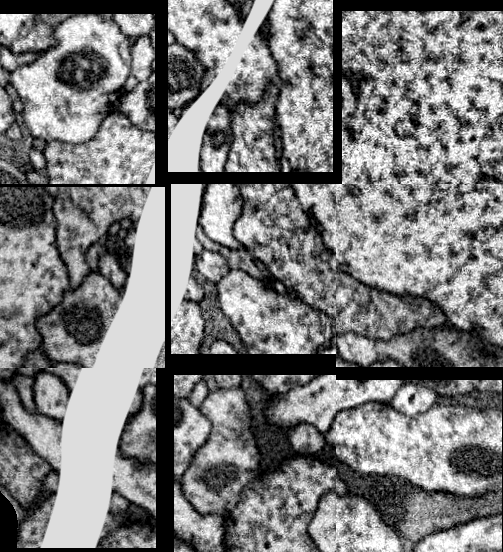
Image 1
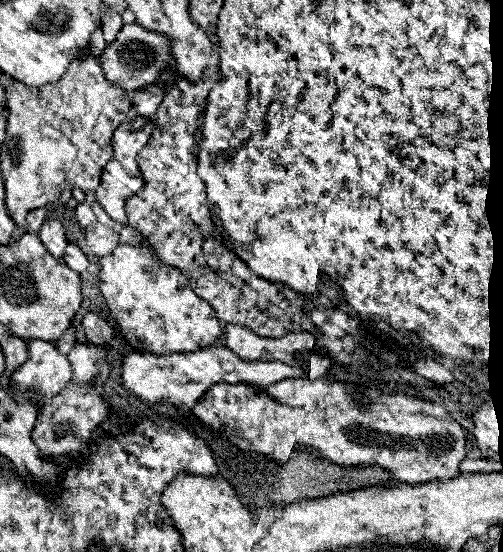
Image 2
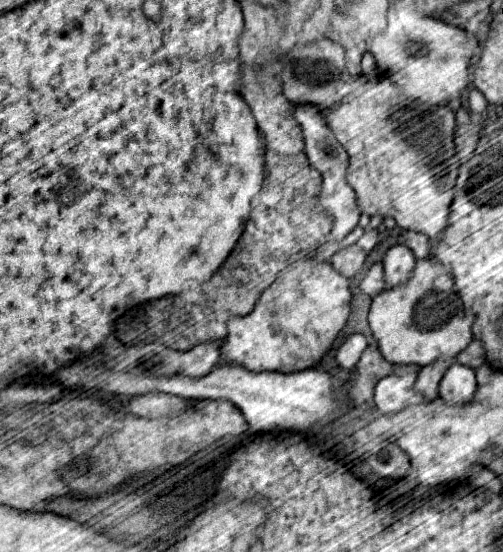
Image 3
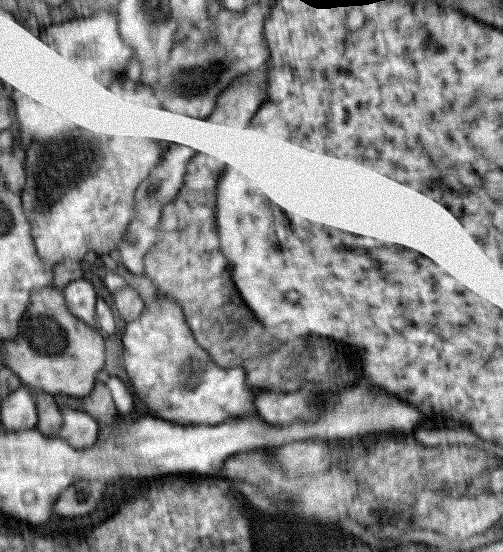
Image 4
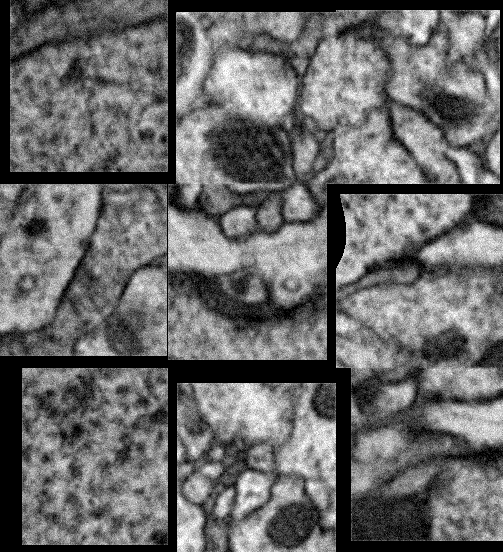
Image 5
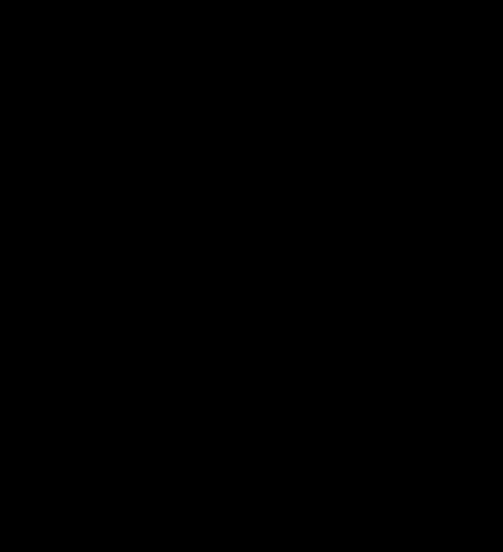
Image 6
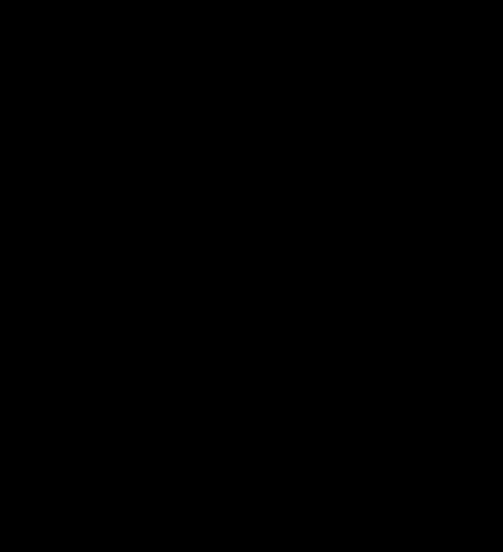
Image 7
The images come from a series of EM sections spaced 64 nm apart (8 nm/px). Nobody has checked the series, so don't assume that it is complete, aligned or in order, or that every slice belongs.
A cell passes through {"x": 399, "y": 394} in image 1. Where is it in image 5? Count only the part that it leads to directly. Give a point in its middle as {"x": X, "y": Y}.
{"x": 376, "y": 448}

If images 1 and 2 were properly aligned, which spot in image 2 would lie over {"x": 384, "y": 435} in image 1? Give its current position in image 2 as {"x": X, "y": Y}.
{"x": 261, "y": 417}

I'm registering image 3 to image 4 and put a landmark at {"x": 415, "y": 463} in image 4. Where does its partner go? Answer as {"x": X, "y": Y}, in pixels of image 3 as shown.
{"x": 58, "y": 418}

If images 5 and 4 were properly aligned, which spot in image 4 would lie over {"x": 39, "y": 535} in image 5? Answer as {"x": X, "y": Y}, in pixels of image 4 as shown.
{"x": 477, "y": 343}

